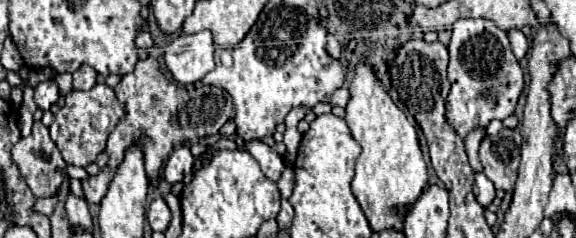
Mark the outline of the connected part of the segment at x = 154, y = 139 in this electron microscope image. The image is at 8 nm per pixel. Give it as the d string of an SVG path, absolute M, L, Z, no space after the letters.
M148 57L146 61L138 61L134 71L120 79L120 83L114 87L114 93L124 109L124 117L120 119L120 123L114 127L114 131L108 137L106 167L100 169L98 175L82 179L82 191L84 191L84 197L88 199L88 203L102 201L102 197L106 195L106 191L110 187L112 175L116 173L116 167L124 161L124 151L128 151L128 147L132 147L132 143L142 141L146 175L152 185L158 185L160 169L162 169L166 157L173 151L174 145L210 137L210 135L218 133L218 129L234 117L232 99L226 91L208 87L208 85L184 87L174 81L168 81L160 69L160 63L154 57Z

